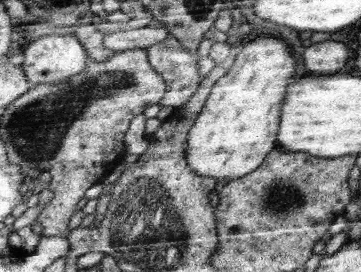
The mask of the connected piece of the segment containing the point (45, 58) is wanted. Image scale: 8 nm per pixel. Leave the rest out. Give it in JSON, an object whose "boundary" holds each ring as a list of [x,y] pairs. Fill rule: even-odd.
{"boundary":[[[70,33],[65,36],[62,35],[45,35],[40,39],[32,41],[24,50],[24,63],[21,68],[28,80],[32,81],[34,85],[42,84],[62,84],[74,75],[82,73],[86,70],[90,58],[82,46],[82,43],[75,35]]]}

